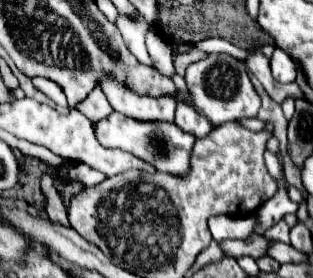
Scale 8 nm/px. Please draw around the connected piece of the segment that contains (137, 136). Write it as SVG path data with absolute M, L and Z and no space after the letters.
M116 111L112 115L108 115L104 121L98 121L94 127L94 133L96 133L96 139L100 141L100 145L112 147L112 149L124 149L124 151L144 159L146 163L154 165L158 171L166 171L172 175L188 173L188 159L190 159L192 145L196 141L192 135L184 133L178 125L140 123L140 121L132 121L130 117L124 117L122 113L116 113Z

